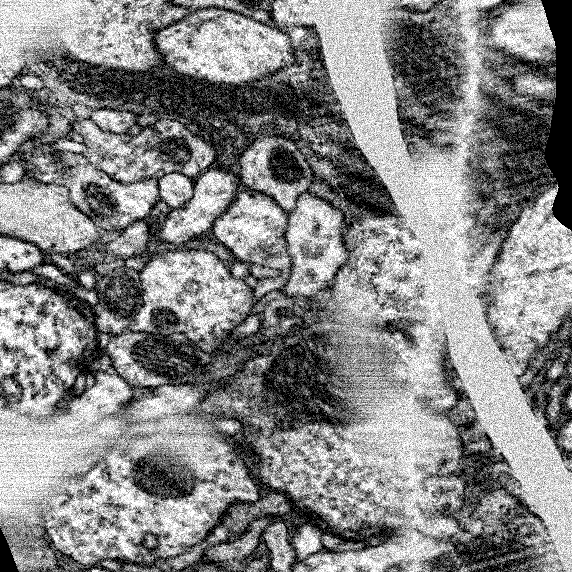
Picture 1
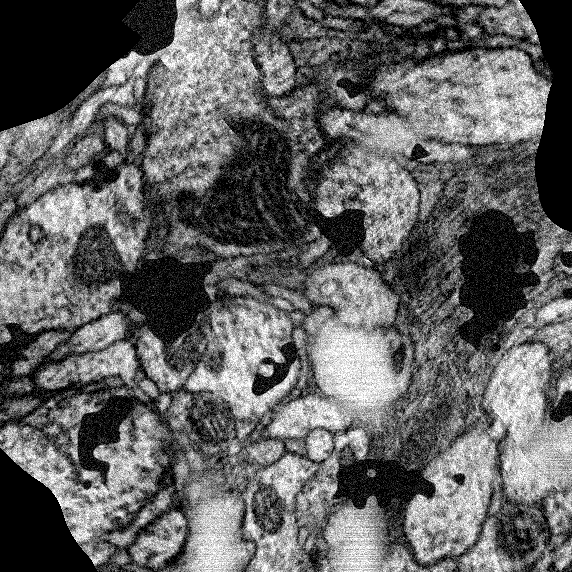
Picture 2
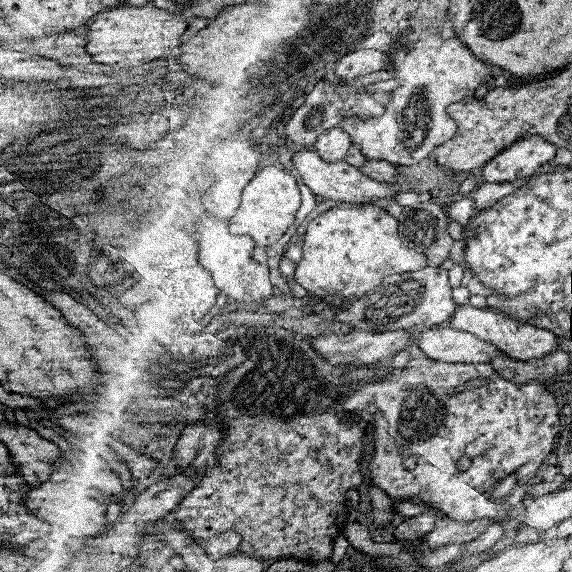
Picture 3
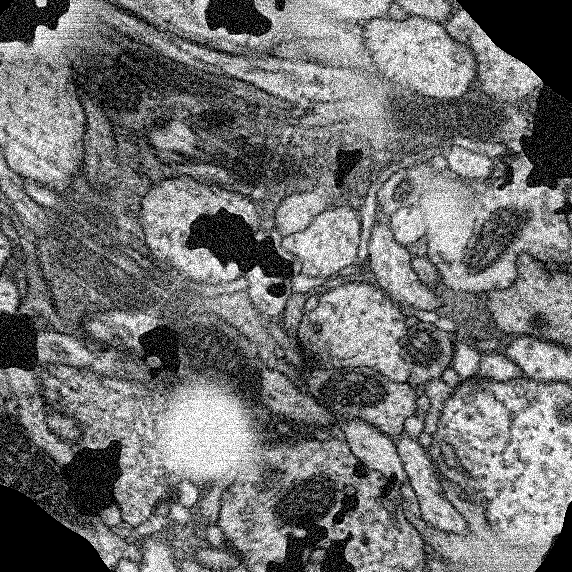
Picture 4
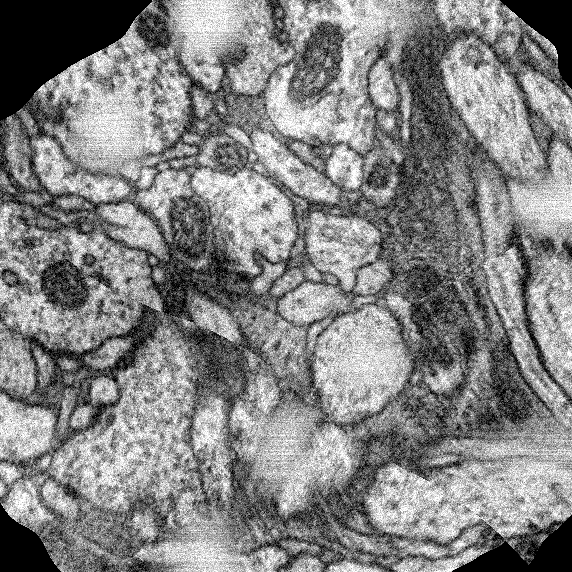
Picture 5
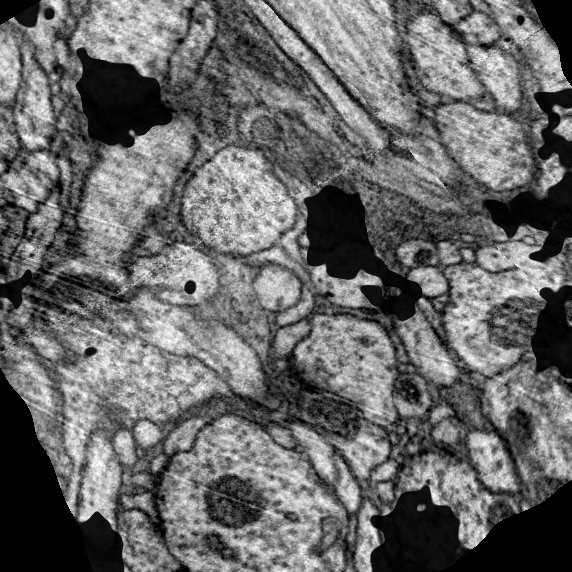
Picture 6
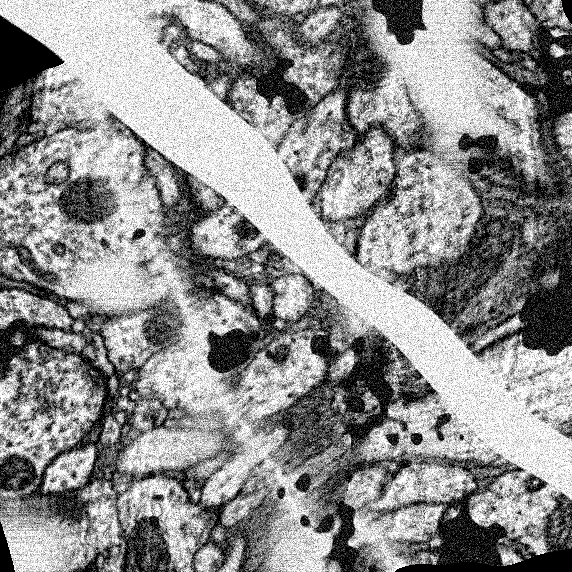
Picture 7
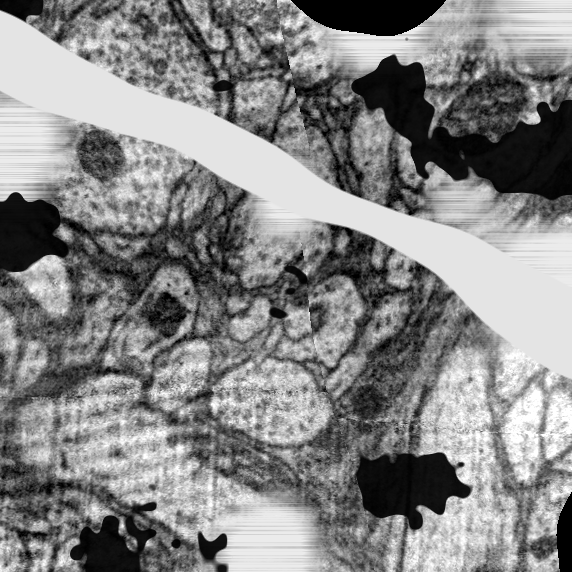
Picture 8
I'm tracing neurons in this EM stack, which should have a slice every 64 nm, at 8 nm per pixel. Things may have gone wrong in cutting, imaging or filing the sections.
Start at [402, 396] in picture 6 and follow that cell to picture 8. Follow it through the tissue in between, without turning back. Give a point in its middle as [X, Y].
[339, 140]

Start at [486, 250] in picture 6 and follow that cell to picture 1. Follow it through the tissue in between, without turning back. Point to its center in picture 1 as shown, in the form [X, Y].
[119, 122]

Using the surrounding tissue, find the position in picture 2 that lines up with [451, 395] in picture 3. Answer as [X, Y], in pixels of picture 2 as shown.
[84, 287]

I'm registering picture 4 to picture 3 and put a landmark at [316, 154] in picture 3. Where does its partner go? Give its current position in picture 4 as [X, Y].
[391, 226]

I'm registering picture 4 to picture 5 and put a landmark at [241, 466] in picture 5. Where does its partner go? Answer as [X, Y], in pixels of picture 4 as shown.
[105, 328]

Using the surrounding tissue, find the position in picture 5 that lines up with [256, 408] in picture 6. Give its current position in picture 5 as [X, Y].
[185, 310]

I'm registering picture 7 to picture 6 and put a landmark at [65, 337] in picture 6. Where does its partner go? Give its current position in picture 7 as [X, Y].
[330, 37]

